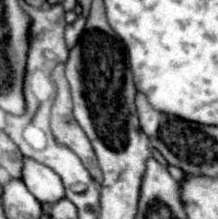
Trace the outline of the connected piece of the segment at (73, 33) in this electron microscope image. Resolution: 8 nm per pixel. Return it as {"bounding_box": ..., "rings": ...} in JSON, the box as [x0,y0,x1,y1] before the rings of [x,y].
{"bounding_box":[65,17,85,49],"rings":[[[79,17],[73,25],[67,25],[67,31],[65,31],[65,41],[67,41],[67,47],[69,47],[69,49],[71,49],[71,47],[75,45],[75,41],[79,39],[79,35],[81,35],[83,27],[85,27],[85,19],[83,19],[83,17]]]}

